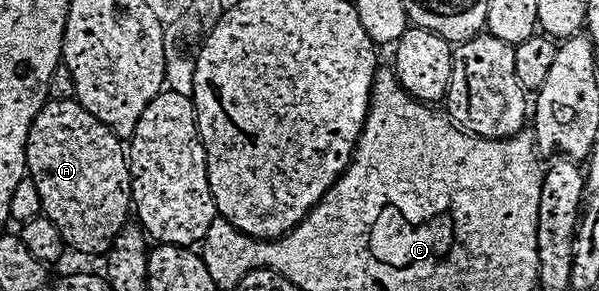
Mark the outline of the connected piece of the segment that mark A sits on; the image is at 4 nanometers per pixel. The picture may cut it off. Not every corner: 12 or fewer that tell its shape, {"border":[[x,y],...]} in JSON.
{"border":[[75,98],[24,147],[69,248],[107,252],[130,219],[125,144]]}

